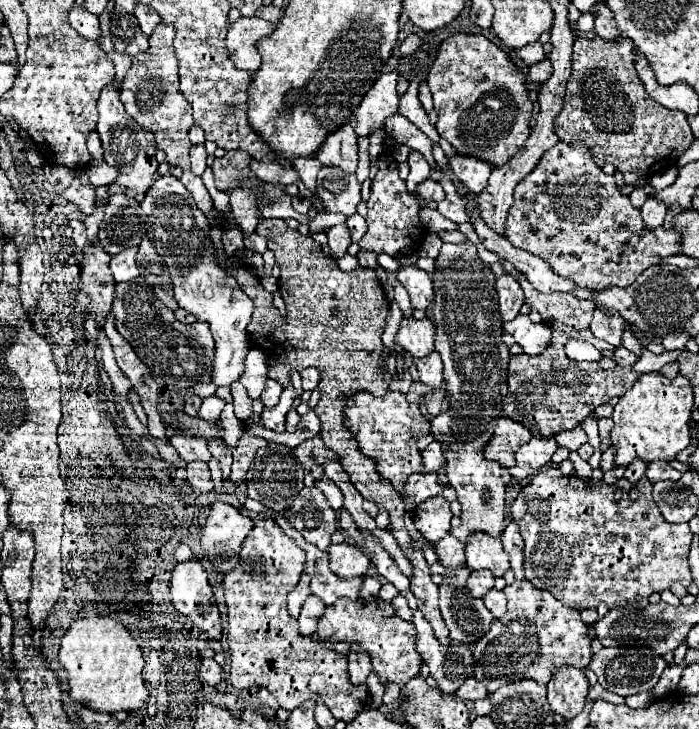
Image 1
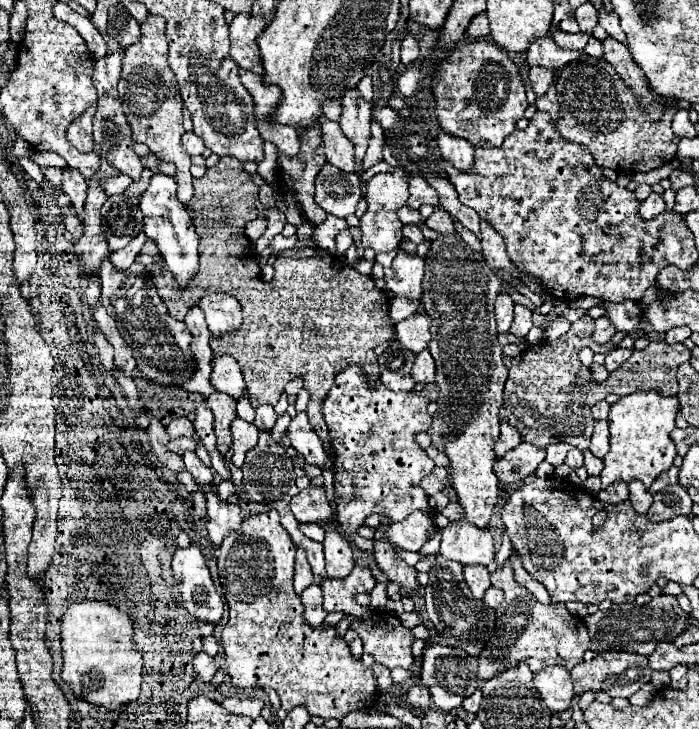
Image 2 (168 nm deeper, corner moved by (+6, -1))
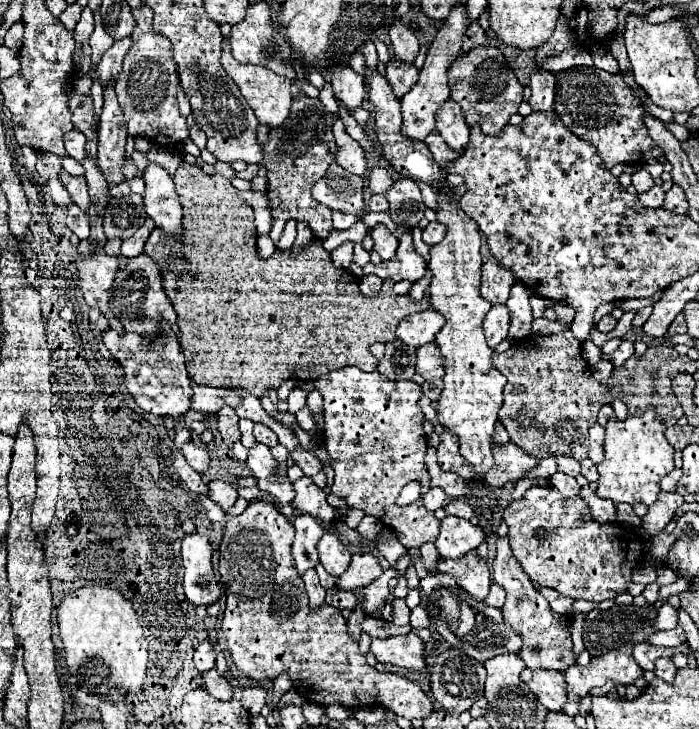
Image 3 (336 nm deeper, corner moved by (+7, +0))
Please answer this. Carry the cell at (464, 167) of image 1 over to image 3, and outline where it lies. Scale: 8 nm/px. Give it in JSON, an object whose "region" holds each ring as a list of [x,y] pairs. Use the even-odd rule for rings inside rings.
{"region":[[[447,99],[437,109],[437,131],[451,149],[465,151],[469,143],[469,125],[463,121],[463,111],[455,105],[453,99]]]}

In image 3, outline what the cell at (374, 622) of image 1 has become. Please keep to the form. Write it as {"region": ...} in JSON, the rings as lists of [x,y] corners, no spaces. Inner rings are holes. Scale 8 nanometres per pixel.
{"region":[[[415,633],[391,639],[373,639],[371,651],[379,663],[421,671],[425,667],[425,643]]]}

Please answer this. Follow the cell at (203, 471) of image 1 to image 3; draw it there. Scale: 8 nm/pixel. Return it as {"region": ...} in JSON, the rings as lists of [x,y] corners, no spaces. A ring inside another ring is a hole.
{"region":[[[189,441],[187,445],[181,447],[181,453],[185,455],[187,463],[197,471],[197,473],[203,473],[207,467],[209,467],[209,453],[205,447],[199,447],[195,445],[193,441]]]}

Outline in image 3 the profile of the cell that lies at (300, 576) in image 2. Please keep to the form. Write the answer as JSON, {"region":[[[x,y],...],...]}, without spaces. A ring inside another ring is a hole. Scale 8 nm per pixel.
{"region":[[[297,515],[293,525],[295,525],[293,559],[295,559],[297,571],[303,575],[307,569],[311,569],[319,563],[319,555],[317,555],[315,545],[323,535],[323,527],[311,515]]]}

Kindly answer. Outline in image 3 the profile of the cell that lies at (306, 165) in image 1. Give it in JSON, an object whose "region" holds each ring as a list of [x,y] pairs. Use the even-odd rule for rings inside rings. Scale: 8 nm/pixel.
{"region":[[[223,37],[223,49],[221,49],[221,65],[227,71],[227,75],[237,83],[241,95],[247,99],[247,103],[251,105],[251,109],[255,111],[259,123],[265,123],[267,127],[279,127],[287,115],[289,115],[289,107],[291,107],[291,81],[283,79],[279,75],[275,75],[271,69],[267,67],[259,67],[259,65],[251,65],[251,63],[239,63],[233,59],[231,55],[231,47],[227,37]]]}

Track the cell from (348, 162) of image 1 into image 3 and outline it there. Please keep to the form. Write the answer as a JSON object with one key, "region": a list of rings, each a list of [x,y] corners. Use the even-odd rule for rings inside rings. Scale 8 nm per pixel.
{"region":[[[337,119],[335,125],[333,125],[333,135],[335,135],[335,141],[337,141],[337,157],[335,157],[335,163],[341,165],[343,169],[363,177],[367,175],[367,159],[365,159],[365,151],[361,149],[361,145],[351,139],[343,127],[343,121]]]}

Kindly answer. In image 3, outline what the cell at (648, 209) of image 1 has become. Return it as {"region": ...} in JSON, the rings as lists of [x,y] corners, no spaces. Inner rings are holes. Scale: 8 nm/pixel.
{"region":[[[655,185],[655,187],[651,187],[649,191],[645,191],[645,193],[639,195],[639,201],[641,201],[645,207],[649,207],[649,209],[661,207],[661,205],[663,205],[663,199],[665,199],[665,191],[661,189],[661,185]]]}

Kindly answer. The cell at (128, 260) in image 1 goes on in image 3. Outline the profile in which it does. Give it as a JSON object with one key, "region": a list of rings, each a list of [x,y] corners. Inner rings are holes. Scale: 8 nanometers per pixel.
{"region":[[[147,217],[147,219],[145,219],[145,225],[141,225],[141,227],[135,231],[133,237],[129,237],[129,239],[123,241],[123,245],[121,245],[121,255],[123,255],[123,257],[137,257],[139,253],[143,253],[143,245],[145,245],[145,241],[147,241],[147,237],[149,237],[149,233],[151,233],[153,229],[155,229],[155,223]]]}

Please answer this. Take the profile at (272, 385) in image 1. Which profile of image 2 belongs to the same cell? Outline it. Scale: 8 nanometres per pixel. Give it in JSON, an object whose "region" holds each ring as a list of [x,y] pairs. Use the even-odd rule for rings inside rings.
{"region":[[[260,404],[256,408],[256,420],[254,420],[254,424],[260,430],[272,430],[276,418],[278,418],[278,414],[274,412],[274,406],[272,404]]]}

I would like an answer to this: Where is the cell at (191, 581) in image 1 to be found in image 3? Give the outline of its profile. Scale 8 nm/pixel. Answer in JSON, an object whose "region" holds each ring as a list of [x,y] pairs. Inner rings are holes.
{"region":[[[189,533],[183,539],[183,565],[185,565],[185,595],[193,605],[211,605],[219,599],[221,589],[217,585],[213,563],[211,563],[211,543],[207,535]]]}

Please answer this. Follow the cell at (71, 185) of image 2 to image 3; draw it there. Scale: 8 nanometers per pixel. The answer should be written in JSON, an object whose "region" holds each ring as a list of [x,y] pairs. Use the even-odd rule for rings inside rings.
{"region":[[[61,169],[59,179],[61,179],[63,185],[67,187],[67,191],[69,191],[73,203],[79,205],[79,209],[87,211],[87,209],[89,209],[89,195],[87,195],[87,183],[85,183],[85,177],[73,177],[73,175],[69,175],[67,171]]]}

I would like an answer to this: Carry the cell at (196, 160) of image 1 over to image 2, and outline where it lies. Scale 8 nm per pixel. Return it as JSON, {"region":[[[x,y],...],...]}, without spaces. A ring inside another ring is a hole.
{"region":[[[186,132],[186,134],[182,136],[182,146],[184,146],[184,150],[186,150],[190,156],[204,152],[204,144],[202,144],[202,140],[200,140],[194,132]]]}

